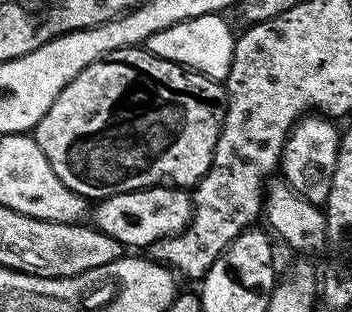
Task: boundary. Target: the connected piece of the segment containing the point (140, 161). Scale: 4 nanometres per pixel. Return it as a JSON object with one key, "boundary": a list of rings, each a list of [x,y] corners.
{"boundary":[[[145,47],[116,49],[80,70],[60,90],[56,102],[32,130],[34,140],[52,162],[56,178],[87,201],[97,202],[121,192],[135,192],[169,182],[174,186],[194,186],[202,179],[218,148],[224,119],[224,88],[202,72],[190,71],[161,60]]]}

